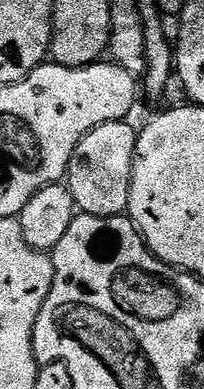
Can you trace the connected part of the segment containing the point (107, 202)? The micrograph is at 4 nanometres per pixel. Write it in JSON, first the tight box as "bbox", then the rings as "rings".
{"bbox":[65,120,137,218],"rings":[[[124,120],[101,124],[101,128],[93,128],[81,140],[81,144],[77,144],[69,160],[65,185],[82,213],[118,218],[126,211],[137,137],[136,127],[131,127],[129,123],[130,121]]]}

